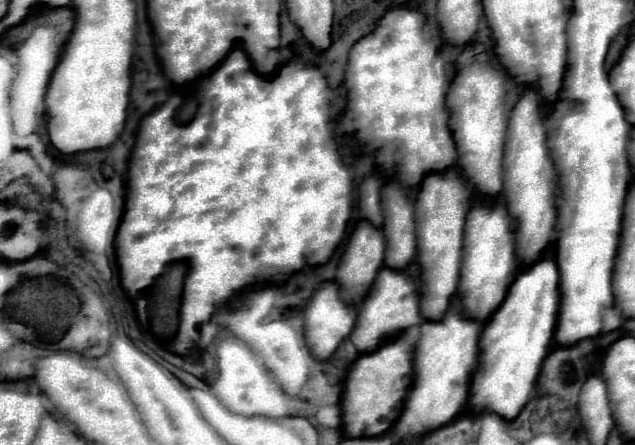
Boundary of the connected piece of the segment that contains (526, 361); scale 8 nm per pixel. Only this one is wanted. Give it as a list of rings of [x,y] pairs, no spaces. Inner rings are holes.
[[[553,247],[533,265],[517,271],[501,309],[489,317],[481,333],[481,357],[471,379],[471,409],[495,411],[503,419],[515,419],[529,401],[547,351],[559,313],[559,271]]]

